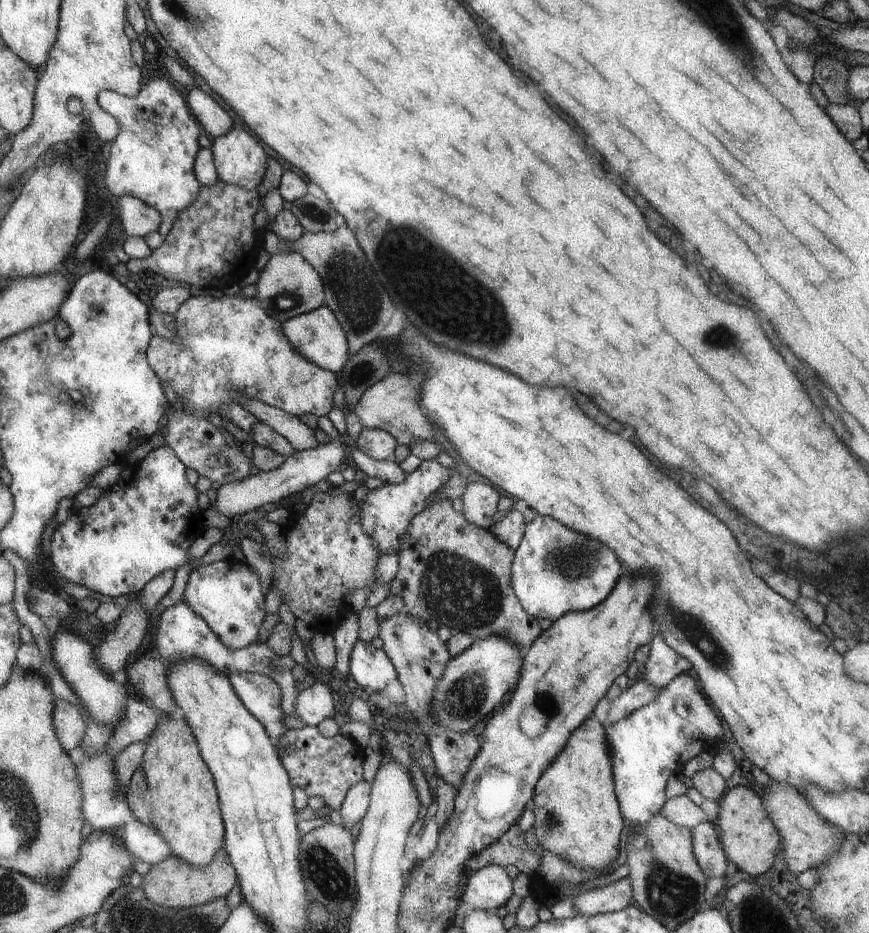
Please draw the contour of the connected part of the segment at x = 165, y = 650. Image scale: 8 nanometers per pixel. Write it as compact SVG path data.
M183 600L169 606L160 618L156 645L162 660L168 663L174 664L180 659L198 657L228 676L244 673L268 676L277 667L279 656L266 643L257 642L242 648L228 648L200 614Z

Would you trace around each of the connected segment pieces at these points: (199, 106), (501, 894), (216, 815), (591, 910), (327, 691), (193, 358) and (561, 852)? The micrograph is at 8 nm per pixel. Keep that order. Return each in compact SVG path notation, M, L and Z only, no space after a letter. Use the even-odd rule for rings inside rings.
M194 86L188 95L188 104L191 105L191 112L195 114L202 129L212 138L221 137L232 130L232 116L200 88Z
M493 864L480 868L468 876L468 882L461 894L461 900L472 910L496 911L515 893L512 879L506 869Z
M169 715L158 721L149 736L143 763L134 771L127 791L128 804L134 816L141 823L156 828L168 840L173 854L188 861L193 867L210 864L216 851L225 846L226 825L222 822L222 808L218 804L218 788L214 786L214 778L203 759L199 741L192 732L191 725L184 719Z
M623 877L608 886L580 892L573 901L579 914L586 916L622 910L633 902L631 878Z
M317 680L312 686L300 691L295 705L296 716L307 725L314 726L324 719L334 718L341 704L332 699L334 690L328 683Z
M239 288L225 291L221 298L213 298L210 296L190 296L181 305L180 308L175 312L175 321L177 324L177 335L174 339L168 340L158 335L152 339L151 347L147 348L147 359L151 363L151 367L155 369L155 372L160 379L164 379L164 382L168 382L170 386L175 390L177 397L184 398L186 402L180 406L180 409L184 409L187 413L196 415L197 417L204 417L210 412L218 412L218 406L220 404L234 402L239 404L239 396L250 397L253 399L261 400L266 404L273 407L278 407L287 413L293 414L299 417L300 414L314 414L314 416L324 416L332 410L334 406L334 400L332 396L335 396L334 390L336 390L336 375L332 374L329 370L323 369L317 364L314 364L311 360L308 360L302 353L300 353L288 340L288 337L283 333L282 323L277 321L275 317L272 317L259 303L256 298L242 298L236 291Z
M590 717L572 731L567 746L550 763L539 782L535 784L535 821L539 850L549 850L569 863L584 870L606 874L610 866L622 854L623 836L627 822L615 791L614 768L608 746L608 732L600 720Z

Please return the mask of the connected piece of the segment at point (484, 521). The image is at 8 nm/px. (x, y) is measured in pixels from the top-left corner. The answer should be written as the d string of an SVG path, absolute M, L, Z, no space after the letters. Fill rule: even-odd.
M475 482L466 484L466 490L461 496L463 500L463 515L467 517L473 525L483 529L489 529L492 518L496 514L498 506L498 490L492 488L490 484Z

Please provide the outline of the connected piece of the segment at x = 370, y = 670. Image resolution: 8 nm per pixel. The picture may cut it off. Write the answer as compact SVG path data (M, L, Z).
M358 639L350 653L347 675L365 689L371 688L372 692L378 693L383 692L385 686L397 678L397 670L384 649Z

